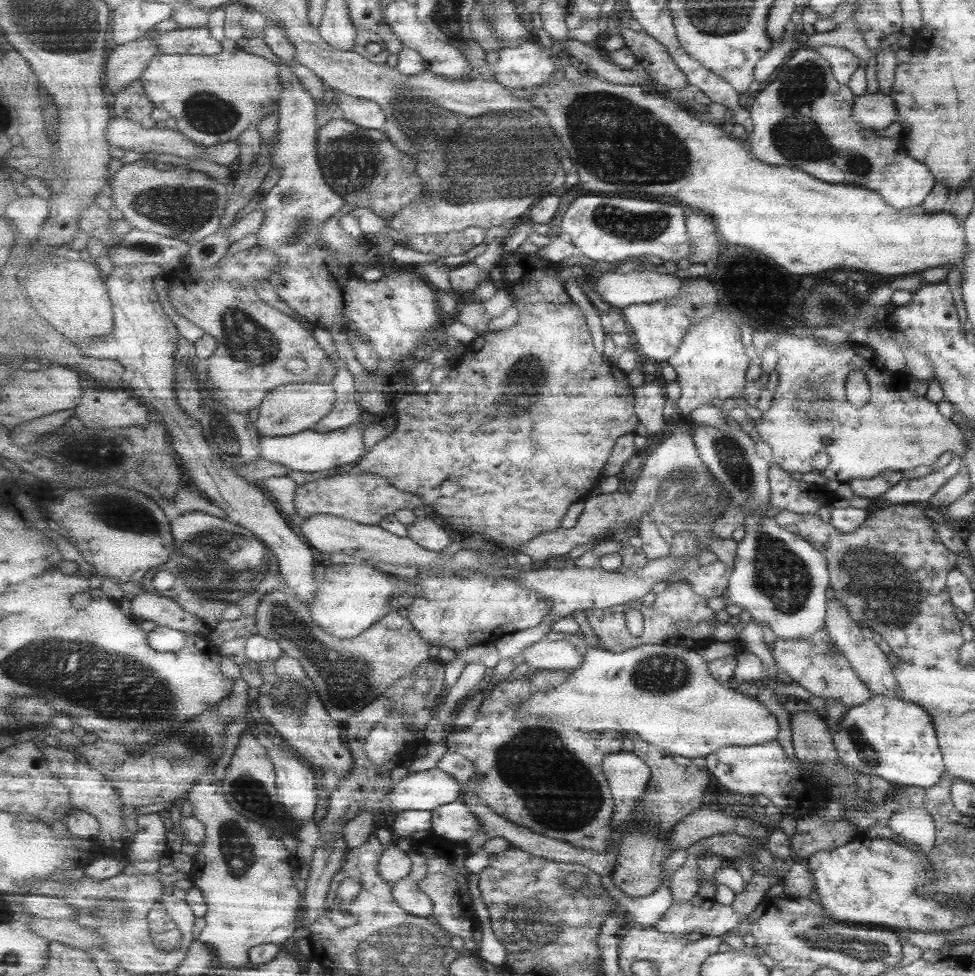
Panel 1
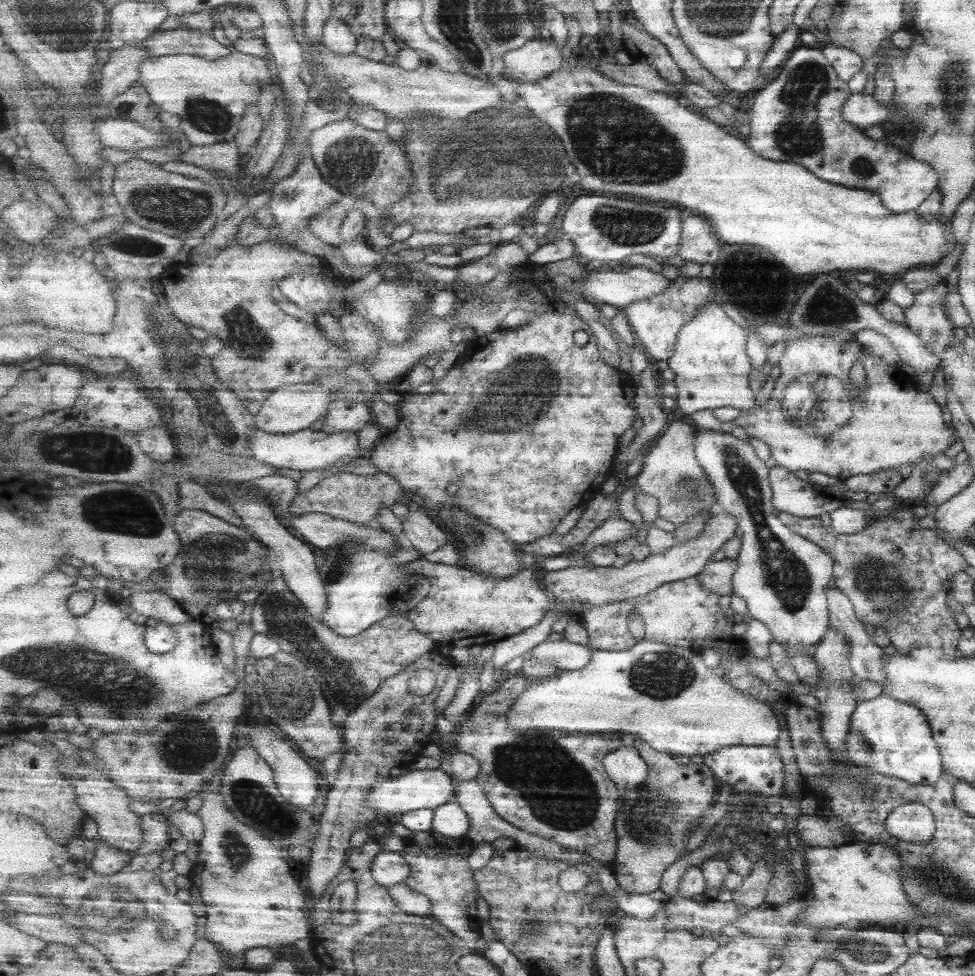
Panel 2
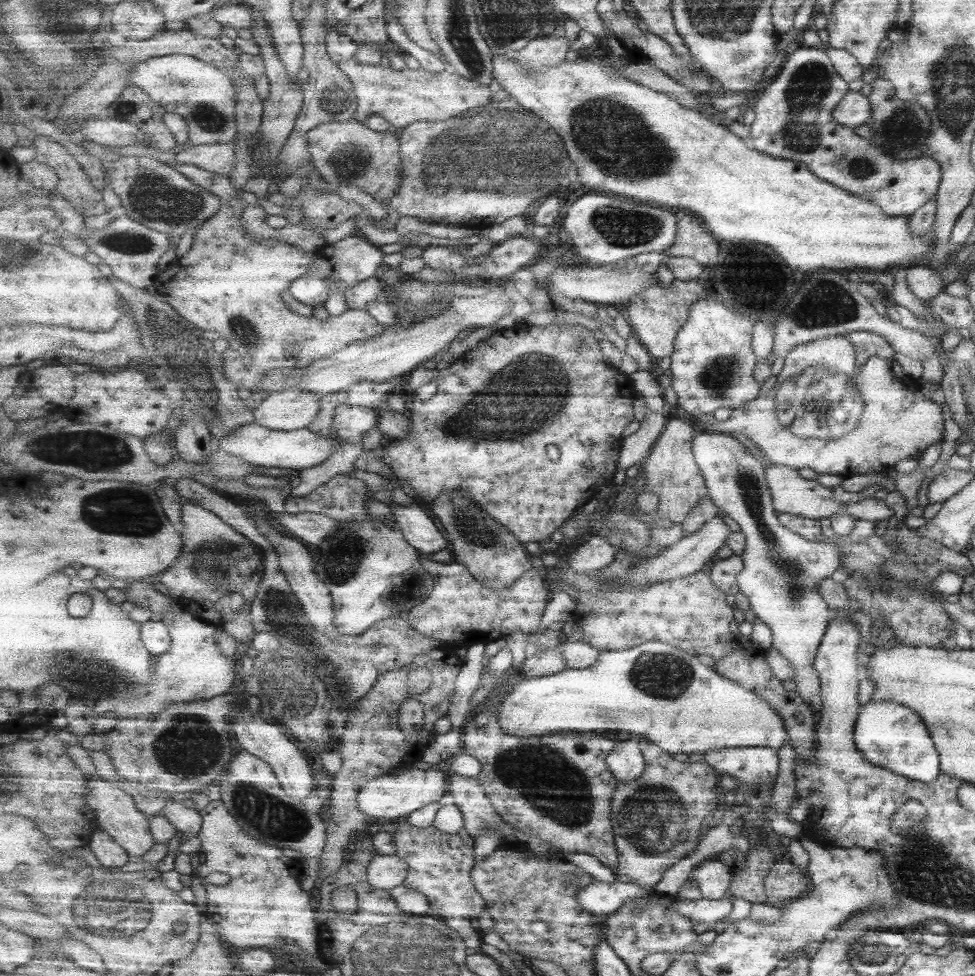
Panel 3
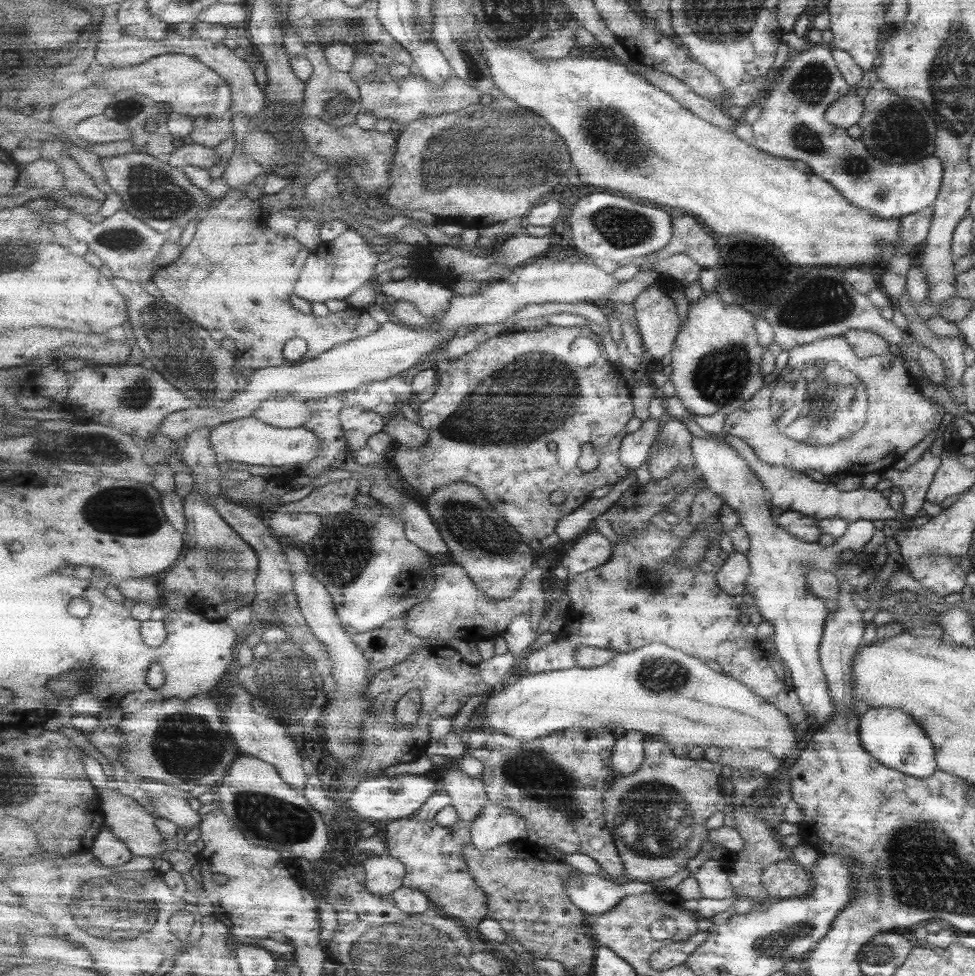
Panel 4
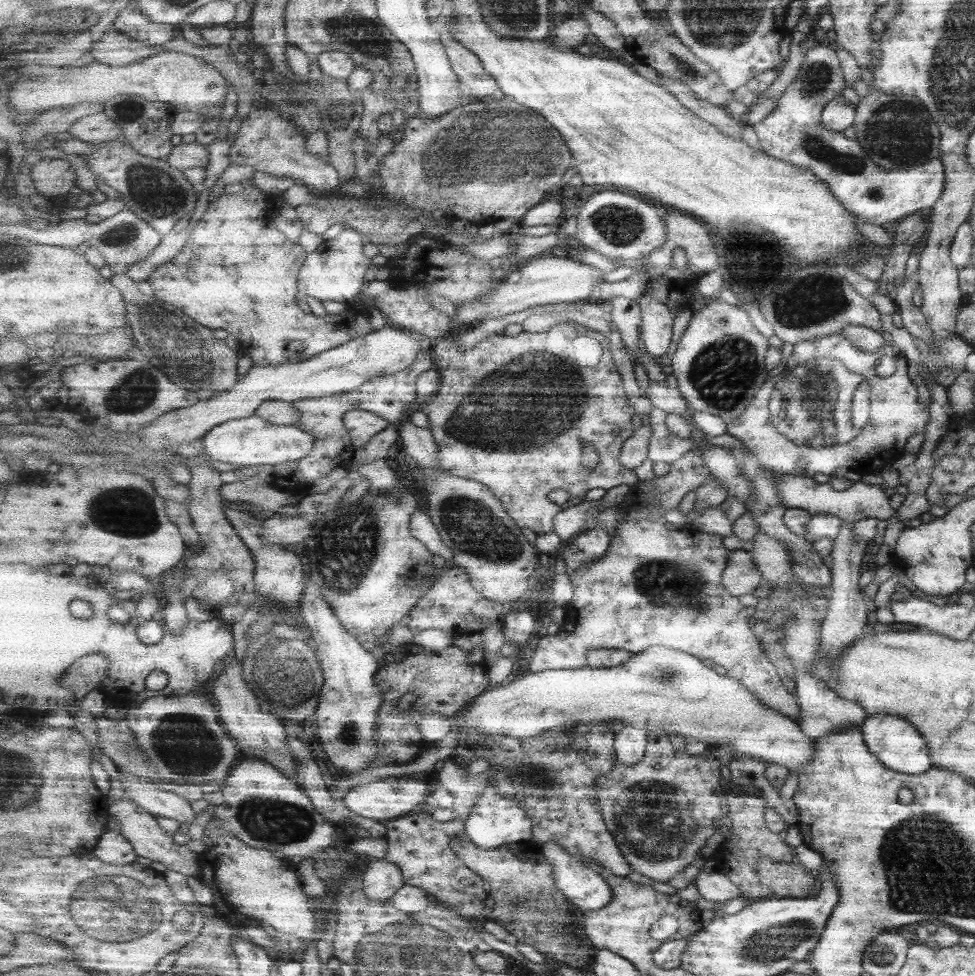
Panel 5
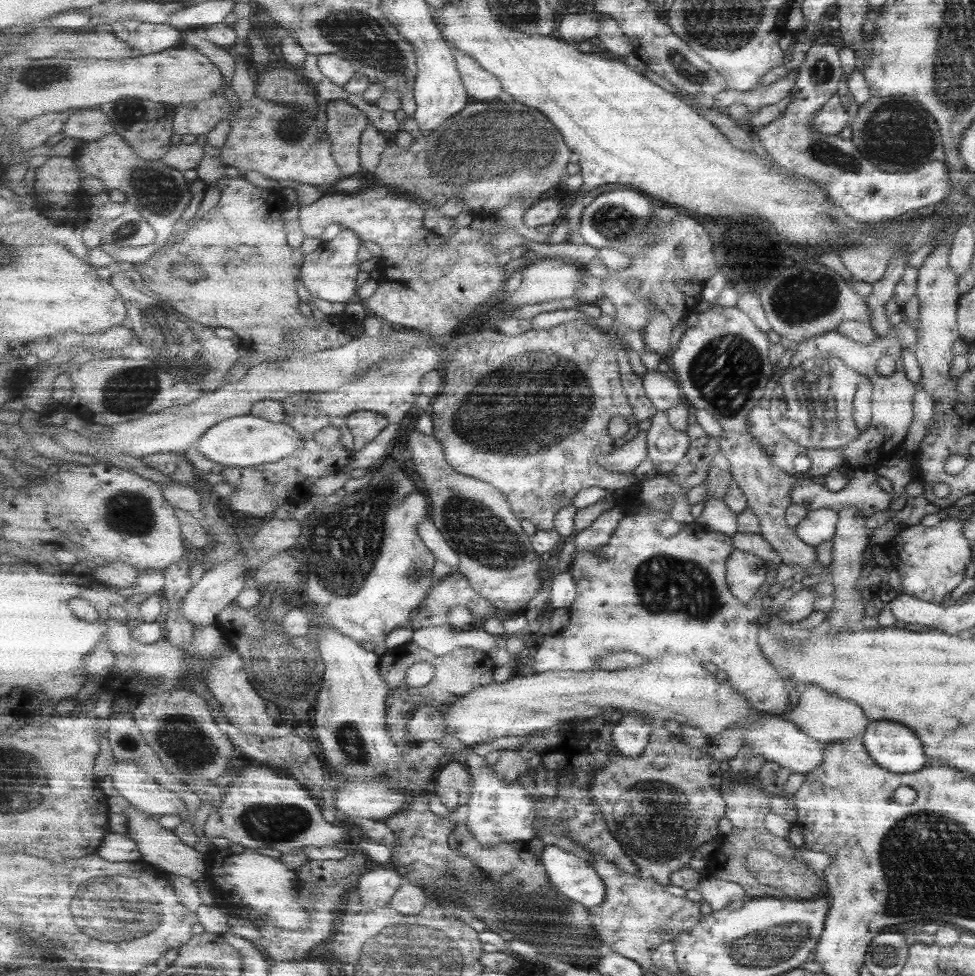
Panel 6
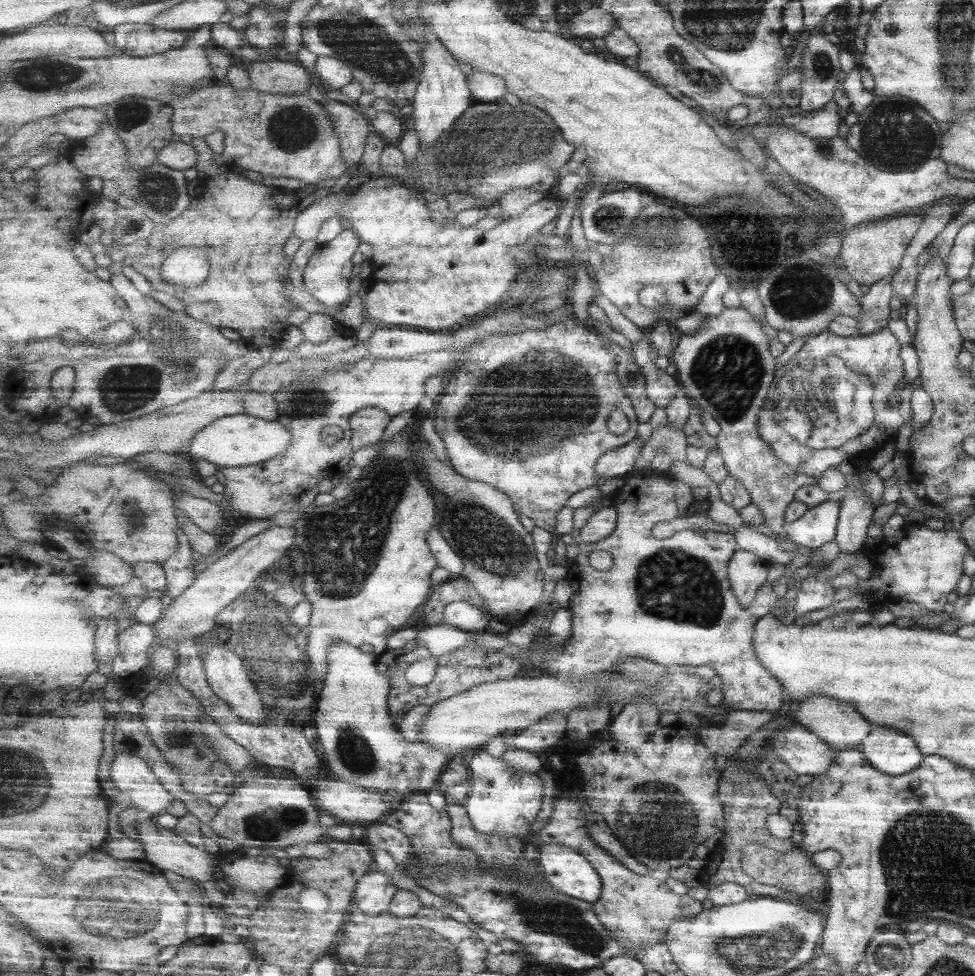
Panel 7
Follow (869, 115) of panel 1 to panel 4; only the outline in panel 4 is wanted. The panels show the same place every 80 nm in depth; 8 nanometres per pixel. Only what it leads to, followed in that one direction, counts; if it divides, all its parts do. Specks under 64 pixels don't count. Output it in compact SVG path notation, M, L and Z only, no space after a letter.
M859 91L856 95L846 95L834 102L827 111L827 120L840 129L851 128L859 124L864 115L863 93Z

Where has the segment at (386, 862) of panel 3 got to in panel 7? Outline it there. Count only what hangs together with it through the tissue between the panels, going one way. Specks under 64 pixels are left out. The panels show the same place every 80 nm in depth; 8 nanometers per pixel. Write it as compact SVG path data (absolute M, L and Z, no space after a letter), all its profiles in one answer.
M371 870L357 883L353 906L367 916L379 916L389 911L399 889L394 879L388 874Z

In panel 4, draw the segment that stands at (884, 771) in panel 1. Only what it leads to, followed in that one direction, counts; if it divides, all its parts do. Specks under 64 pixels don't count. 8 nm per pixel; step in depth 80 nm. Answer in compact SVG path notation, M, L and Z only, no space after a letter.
M870 708L860 716L860 737L863 746L887 768L898 769L907 776L928 778L935 772L933 746L919 724L897 708Z

